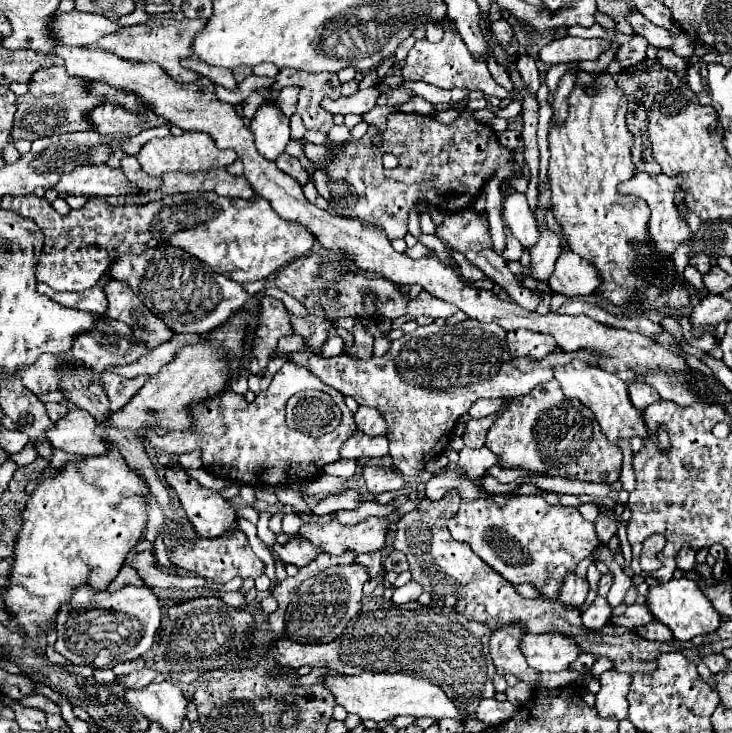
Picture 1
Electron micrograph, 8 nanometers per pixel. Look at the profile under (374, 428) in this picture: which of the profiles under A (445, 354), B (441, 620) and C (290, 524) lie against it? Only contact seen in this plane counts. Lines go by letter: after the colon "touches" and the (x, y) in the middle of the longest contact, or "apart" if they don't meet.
A: touches (380, 414)
B: apart
C: apart

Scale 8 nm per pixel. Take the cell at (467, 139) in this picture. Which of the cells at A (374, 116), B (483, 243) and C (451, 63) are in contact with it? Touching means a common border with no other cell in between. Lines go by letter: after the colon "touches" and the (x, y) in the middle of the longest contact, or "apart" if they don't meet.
A: touches (385, 119)
B: touches (458, 210)
C: apart

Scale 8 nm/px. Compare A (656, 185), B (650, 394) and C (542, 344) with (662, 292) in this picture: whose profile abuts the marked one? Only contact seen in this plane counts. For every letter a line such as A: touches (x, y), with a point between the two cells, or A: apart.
A: touches (649, 216)
B: apart
C: apart

